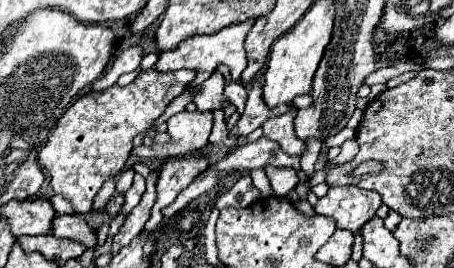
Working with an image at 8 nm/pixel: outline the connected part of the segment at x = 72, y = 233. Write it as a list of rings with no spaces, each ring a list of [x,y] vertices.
[[[63,215],[63,217],[55,217],[53,225],[51,225],[51,235],[59,237],[59,239],[71,239],[71,241],[79,241],[85,247],[95,247],[97,239],[95,239],[95,231],[85,223],[85,219],[81,219],[79,215]]]

